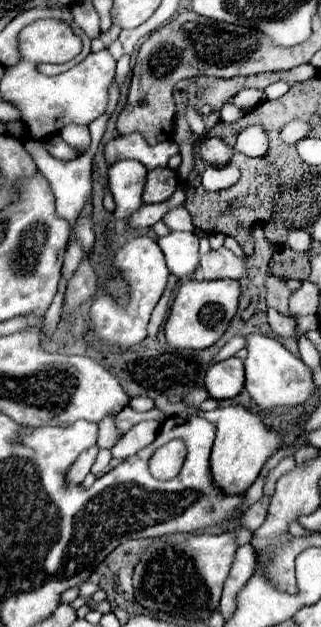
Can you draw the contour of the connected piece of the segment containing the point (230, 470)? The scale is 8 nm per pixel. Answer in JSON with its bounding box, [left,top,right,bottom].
[156,394,282,496]

